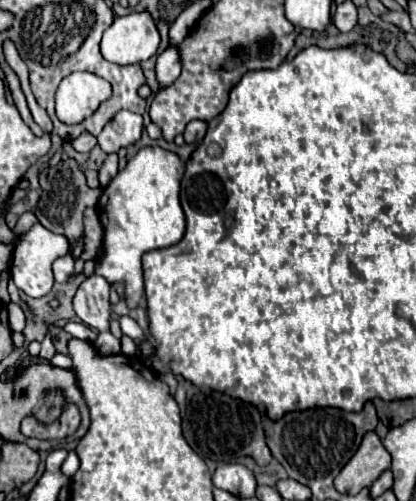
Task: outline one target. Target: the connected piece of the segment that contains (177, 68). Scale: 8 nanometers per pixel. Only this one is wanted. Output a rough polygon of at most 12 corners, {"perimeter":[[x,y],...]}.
{"perimeter":[[167,47],[155,67],[159,87],[181,73],[177,47]]}

